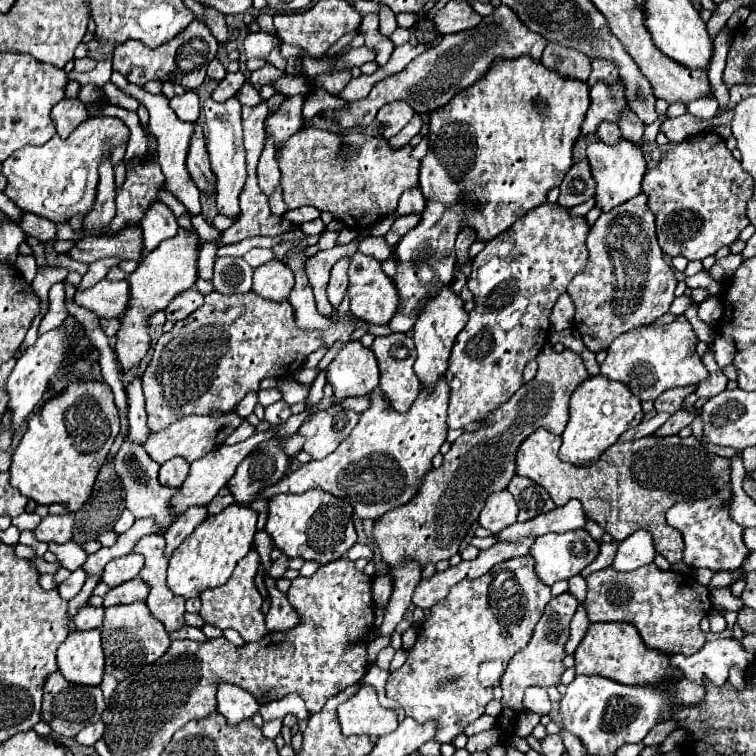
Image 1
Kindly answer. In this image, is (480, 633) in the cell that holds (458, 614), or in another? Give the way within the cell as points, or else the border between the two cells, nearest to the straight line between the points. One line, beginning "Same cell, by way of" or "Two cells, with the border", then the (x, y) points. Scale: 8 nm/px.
Same cell, by way of (471, 620)

